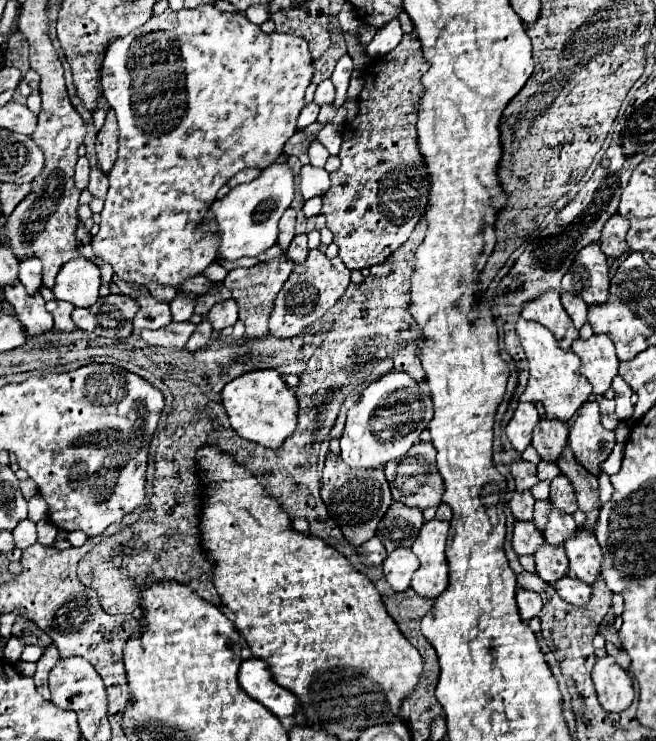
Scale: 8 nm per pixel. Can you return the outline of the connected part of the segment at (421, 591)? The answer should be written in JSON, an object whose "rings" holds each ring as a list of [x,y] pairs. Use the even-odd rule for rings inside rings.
{"rings":[[[436,518],[424,522],[412,544],[412,552],[418,556],[420,568],[410,586],[422,598],[436,600],[448,588],[448,560],[444,556],[448,528],[448,522]]]}

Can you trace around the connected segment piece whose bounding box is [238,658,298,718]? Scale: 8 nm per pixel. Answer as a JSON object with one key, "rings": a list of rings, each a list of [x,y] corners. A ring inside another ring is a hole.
{"rings":[[[248,658],[242,662],[238,682],[250,698],[264,704],[278,718],[292,716],[298,706],[296,696],[290,690],[278,686],[268,672],[268,666],[258,658]]]}

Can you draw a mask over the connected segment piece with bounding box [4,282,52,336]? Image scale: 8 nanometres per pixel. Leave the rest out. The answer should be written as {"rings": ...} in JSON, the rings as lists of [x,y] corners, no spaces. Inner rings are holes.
{"rings":[[[14,282],[4,288],[4,296],[14,306],[16,316],[26,328],[28,336],[34,336],[52,328],[52,314],[44,308],[46,302],[40,296],[40,292],[30,296],[20,282]]]}

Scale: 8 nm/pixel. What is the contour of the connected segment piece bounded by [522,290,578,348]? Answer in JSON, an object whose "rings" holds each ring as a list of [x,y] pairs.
{"rings":[[[546,290],[522,304],[522,318],[540,322],[550,328],[550,332],[558,336],[558,344],[562,344],[562,348],[570,348],[570,344],[578,338],[578,330],[574,328],[570,316],[566,316],[560,294],[556,290]]]}

